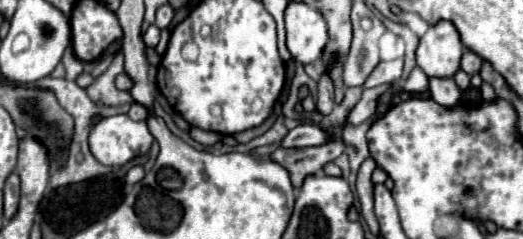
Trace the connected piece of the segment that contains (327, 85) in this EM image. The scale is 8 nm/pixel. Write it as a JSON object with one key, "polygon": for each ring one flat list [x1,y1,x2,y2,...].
{"polygon":[[323,72,319,82,317,82,317,110,321,114,329,114,335,106,335,88,333,88,333,78,329,76,329,72]]}

